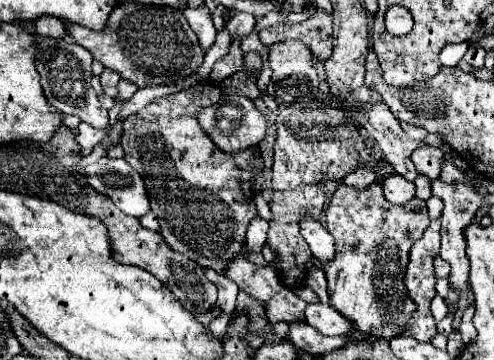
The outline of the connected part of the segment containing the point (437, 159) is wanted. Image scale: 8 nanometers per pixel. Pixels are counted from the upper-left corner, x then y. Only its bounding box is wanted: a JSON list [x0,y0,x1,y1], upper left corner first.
[411,147,445,181]

